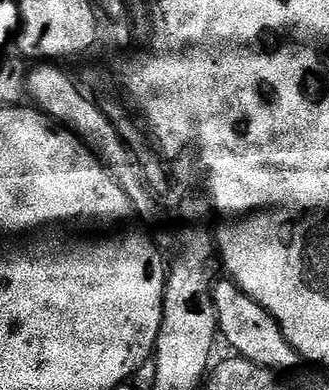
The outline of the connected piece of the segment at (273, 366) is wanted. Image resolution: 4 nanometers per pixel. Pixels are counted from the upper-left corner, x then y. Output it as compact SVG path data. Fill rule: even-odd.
M218 281L214 285L213 307L217 313L217 329L220 337L233 349L230 351L238 358L246 358L251 364L274 372L293 370L297 365L302 365L301 355L287 340L287 336L283 336L277 321L262 306L255 304L251 296L242 292L236 282L224 281Z

